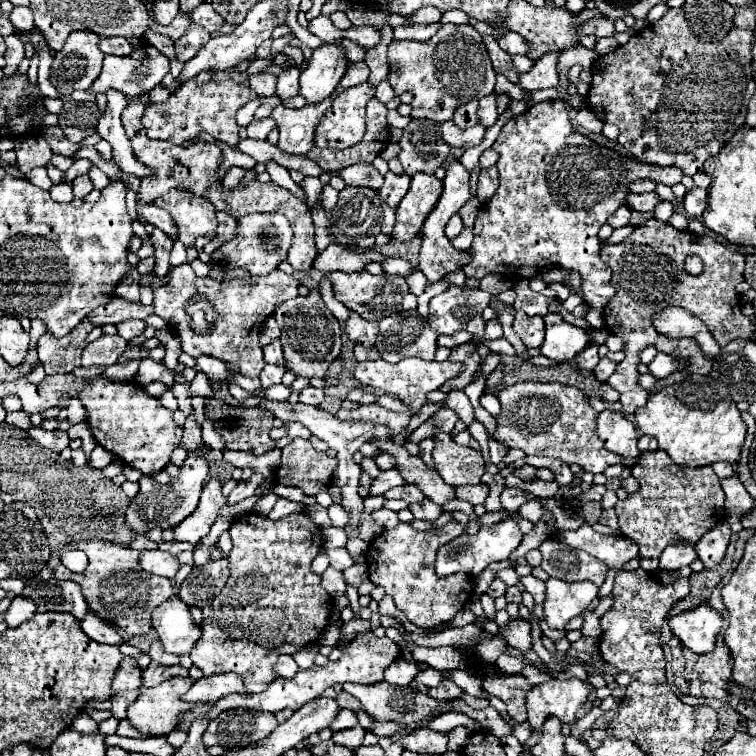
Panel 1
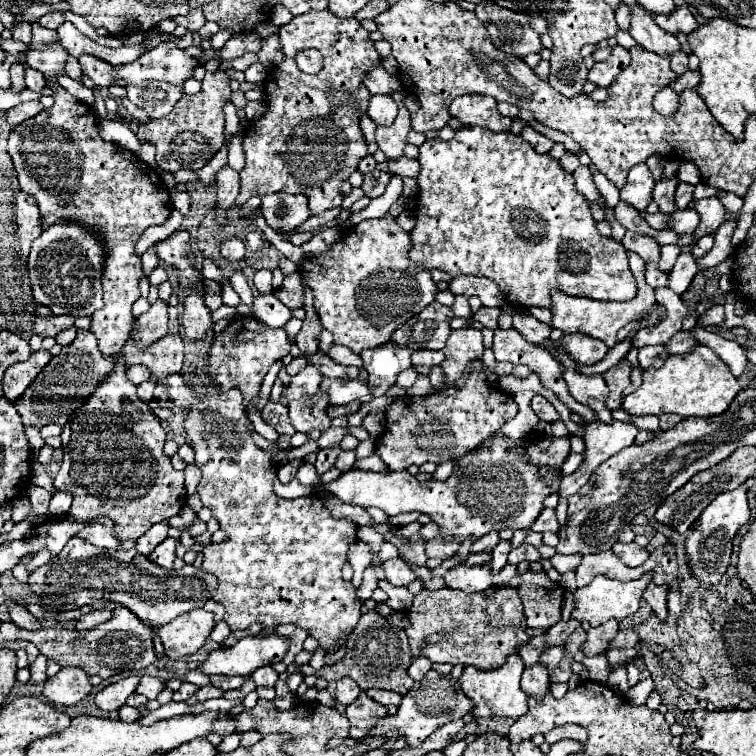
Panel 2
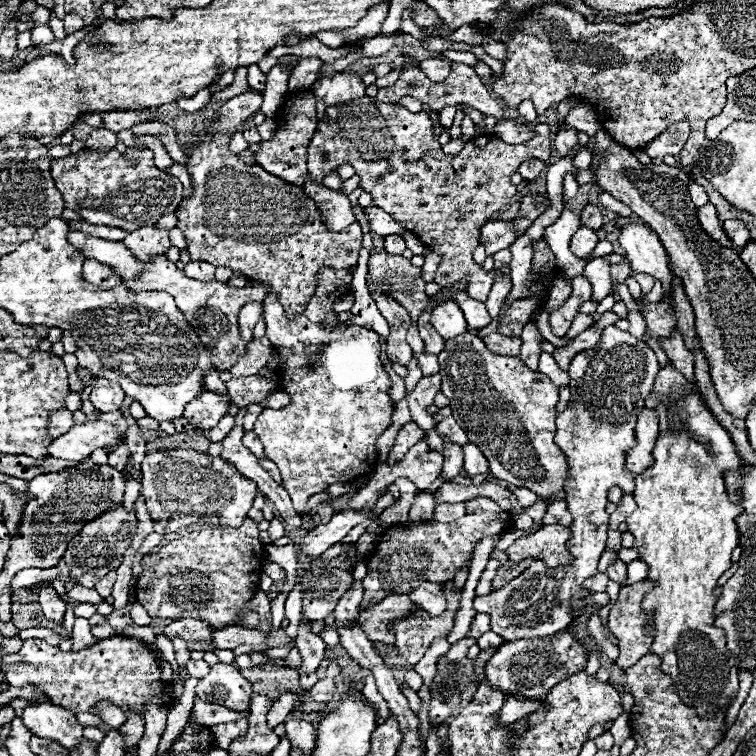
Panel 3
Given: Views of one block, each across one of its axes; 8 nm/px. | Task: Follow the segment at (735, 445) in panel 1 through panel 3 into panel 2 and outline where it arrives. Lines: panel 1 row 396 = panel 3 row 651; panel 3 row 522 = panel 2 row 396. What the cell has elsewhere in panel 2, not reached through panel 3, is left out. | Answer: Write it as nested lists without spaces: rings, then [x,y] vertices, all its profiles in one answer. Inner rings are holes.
[[[694,346],[686,354],[668,356],[662,368],[648,368],[642,374],[642,386],[624,398],[622,408],[632,414],[664,414],[674,412],[682,418],[688,416],[718,416],[722,414],[734,396],[740,392],[738,380],[730,374],[730,368],[708,346]]]

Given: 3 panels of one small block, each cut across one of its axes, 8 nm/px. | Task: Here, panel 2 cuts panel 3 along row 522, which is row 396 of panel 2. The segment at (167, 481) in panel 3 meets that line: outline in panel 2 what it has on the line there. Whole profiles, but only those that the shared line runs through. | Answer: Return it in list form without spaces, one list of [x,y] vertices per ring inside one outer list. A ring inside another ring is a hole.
[[[230,390],[224,398],[224,404],[230,410],[230,422],[220,418],[218,410],[216,414],[188,414],[186,418],[186,432],[190,446],[196,452],[196,466],[202,470],[198,494],[202,504],[210,508],[212,516],[220,522],[220,528],[230,536],[222,544],[206,546],[202,562],[204,570],[218,576],[214,600],[226,608],[222,620],[232,632],[246,630],[254,622],[260,622],[264,628],[296,624],[310,630],[310,636],[314,636],[322,648],[330,648],[344,632],[354,630],[360,618],[362,604],[356,600],[356,588],[340,576],[342,564],[346,562],[346,550],[356,542],[356,526],[348,520],[336,520],[316,496],[278,498],[272,490],[278,468],[272,456],[252,440],[252,426],[242,406],[242,394]]]

